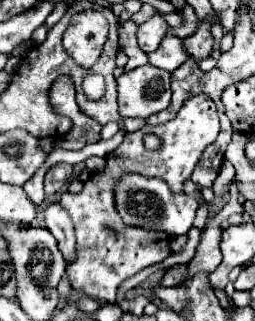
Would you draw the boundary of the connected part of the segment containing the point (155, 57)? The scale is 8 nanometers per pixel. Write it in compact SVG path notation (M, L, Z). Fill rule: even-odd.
M167 34L161 46L155 52L149 52L147 56L149 56L149 64L165 68L167 72L173 72L177 66L181 66L189 58L187 50L183 50L183 38L171 36L171 34Z

